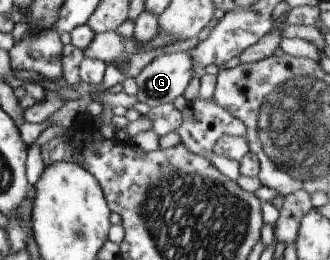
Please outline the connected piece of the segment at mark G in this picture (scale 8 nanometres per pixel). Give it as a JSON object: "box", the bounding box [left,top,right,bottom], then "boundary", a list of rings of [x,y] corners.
{"box":[136,51,194,108],"boundary":[[[186,51],[159,55],[136,76],[138,85],[136,98],[140,102],[148,104],[150,108],[172,103],[178,96],[184,94],[184,90],[188,88],[193,77],[194,62],[192,62],[190,54],[186,54]]]}

